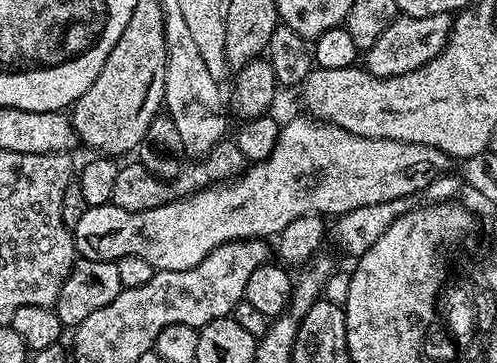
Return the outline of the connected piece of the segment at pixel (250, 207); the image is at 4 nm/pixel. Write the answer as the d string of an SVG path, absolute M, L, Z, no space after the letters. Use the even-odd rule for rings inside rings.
M312 115L304 116L284 122L271 155L250 164L232 181L190 192L187 197L151 211L132 213L112 203L89 206L75 237L80 252L87 259L116 262L123 255L139 255L139 259L147 259L155 271L187 271L195 267L195 263L203 263L203 259L223 243L276 238L289 223L303 216L340 215L355 211L355 207L371 207L371 203L387 203L400 197L410 198L411 193L420 194L451 165L451 158L435 147L351 135L351 131L343 131L338 125L318 121Z

